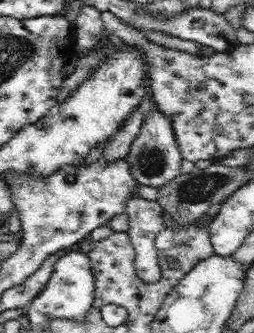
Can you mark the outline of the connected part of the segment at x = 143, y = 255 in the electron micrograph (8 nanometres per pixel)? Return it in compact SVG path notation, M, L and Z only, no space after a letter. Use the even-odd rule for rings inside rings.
M134 197L128 202L129 238L134 247L135 277L152 283L160 277L155 239L166 227L166 213L158 200Z

